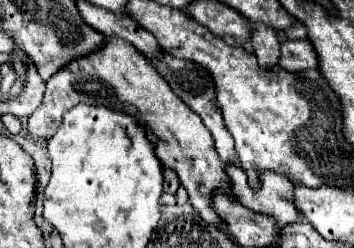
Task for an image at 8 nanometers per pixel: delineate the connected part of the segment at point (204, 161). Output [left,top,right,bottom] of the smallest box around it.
[29,39,229,227]

